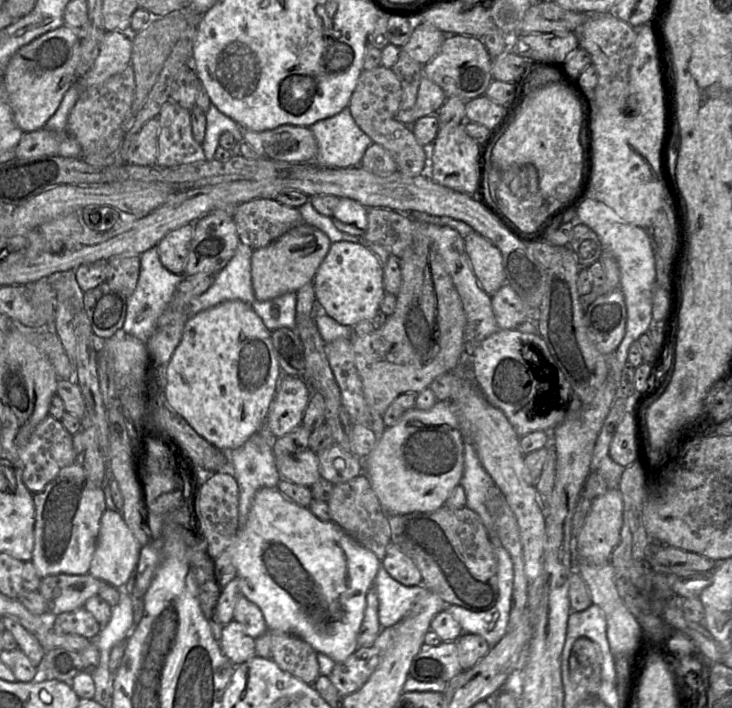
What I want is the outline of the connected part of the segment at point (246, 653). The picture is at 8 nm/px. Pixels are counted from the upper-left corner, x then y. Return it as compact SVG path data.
M235 620L223 626L219 643L222 653L236 666L256 656L255 639L246 635Z

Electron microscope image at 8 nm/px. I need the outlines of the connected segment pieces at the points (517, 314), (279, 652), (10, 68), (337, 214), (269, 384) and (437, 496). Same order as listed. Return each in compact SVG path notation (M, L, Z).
M509 284L491 296L491 304L499 329L516 329L528 321L528 307Z
M280 631L270 632L269 658L271 658L282 671L290 673L306 684L313 685L320 676L317 655L318 653L315 649L298 636Z
M63 25L36 38L11 57L4 73L4 88L15 123L24 133L43 128L56 112L64 95L76 82L80 53L80 39Z
M341 198L331 217L332 223L343 233L361 237L367 228L367 212L368 208L357 201L349 198Z
M226 301L188 319L181 340L164 368L163 401L218 450L230 452L241 447L266 421L283 375L270 334L271 331L248 304Z
M449 400L437 401L435 405L426 411L418 410L415 407L402 415L399 421L391 427L386 427L379 436L376 445L371 453L364 459L364 473L370 481L371 488L375 493L381 507L387 514L408 514L408 513L428 513L434 512L445 505L450 494L455 487L460 485L460 480L464 470L464 444L463 436L460 431L460 425L453 403Z

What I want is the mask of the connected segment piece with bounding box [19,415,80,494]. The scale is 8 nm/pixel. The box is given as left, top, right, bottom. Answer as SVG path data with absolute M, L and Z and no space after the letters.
M48 415L32 432L27 444L19 455L19 468L22 481L33 494L41 492L61 469L79 460L73 447L73 436L65 429L60 420Z

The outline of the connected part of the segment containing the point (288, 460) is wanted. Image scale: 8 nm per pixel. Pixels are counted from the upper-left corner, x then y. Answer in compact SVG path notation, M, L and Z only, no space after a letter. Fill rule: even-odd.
M309 449L276 457L275 467L280 479L308 488L320 478L317 455Z

